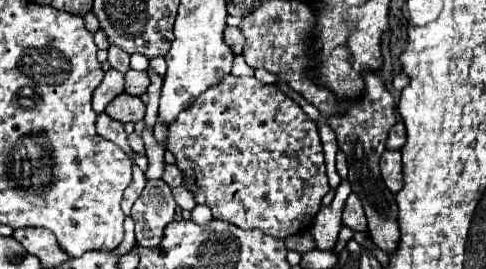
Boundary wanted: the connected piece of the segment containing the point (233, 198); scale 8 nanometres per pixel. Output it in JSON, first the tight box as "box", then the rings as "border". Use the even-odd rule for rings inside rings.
{"box":[168,76,330,238],"border":[[[226,76],[220,84],[216,84],[214,88],[206,90],[200,98],[196,98],[186,110],[182,110],[178,114],[178,118],[168,126],[168,150],[176,156],[176,166],[184,170],[184,182],[190,186],[194,198],[198,204],[206,204],[212,210],[212,216],[216,220],[224,220],[230,224],[240,226],[242,230],[262,230],[268,236],[274,238],[286,238],[292,234],[298,234],[302,230],[308,230],[314,222],[316,212],[320,210],[320,202],[324,198],[324,194],[330,190],[328,186],[328,178],[326,178],[326,166],[324,166],[324,154],[322,154],[322,142],[318,136],[318,126],[314,120],[310,120],[304,110],[290,98],[286,96],[278,86],[272,84],[262,84],[258,82],[254,76],[252,78],[236,78],[236,76]]]}

